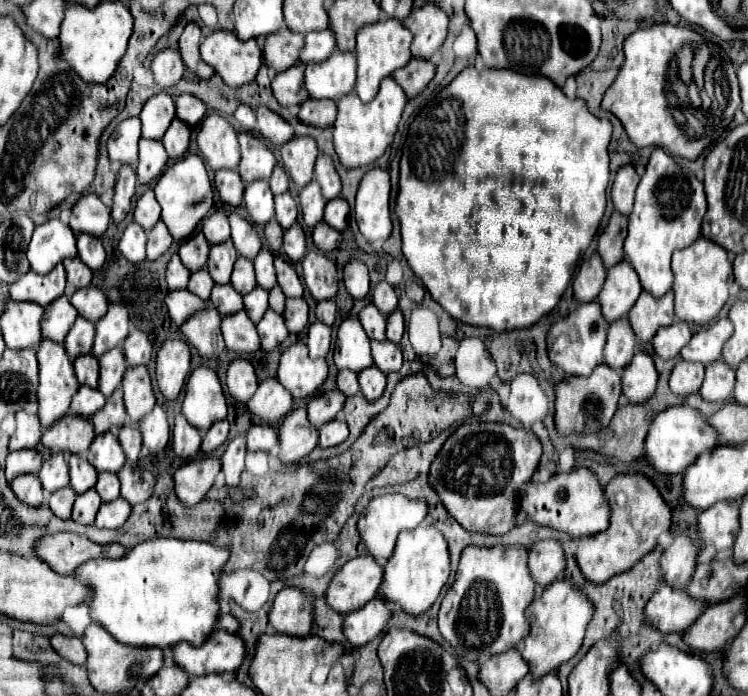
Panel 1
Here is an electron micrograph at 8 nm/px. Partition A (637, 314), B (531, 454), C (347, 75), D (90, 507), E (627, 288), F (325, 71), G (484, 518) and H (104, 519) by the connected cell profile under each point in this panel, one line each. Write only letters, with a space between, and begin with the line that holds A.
A
B G
C F
D
E
H

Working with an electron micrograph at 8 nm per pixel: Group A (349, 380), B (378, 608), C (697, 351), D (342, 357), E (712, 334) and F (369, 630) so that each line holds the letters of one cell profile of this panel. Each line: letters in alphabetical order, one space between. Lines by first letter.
A
B F
C E
D

